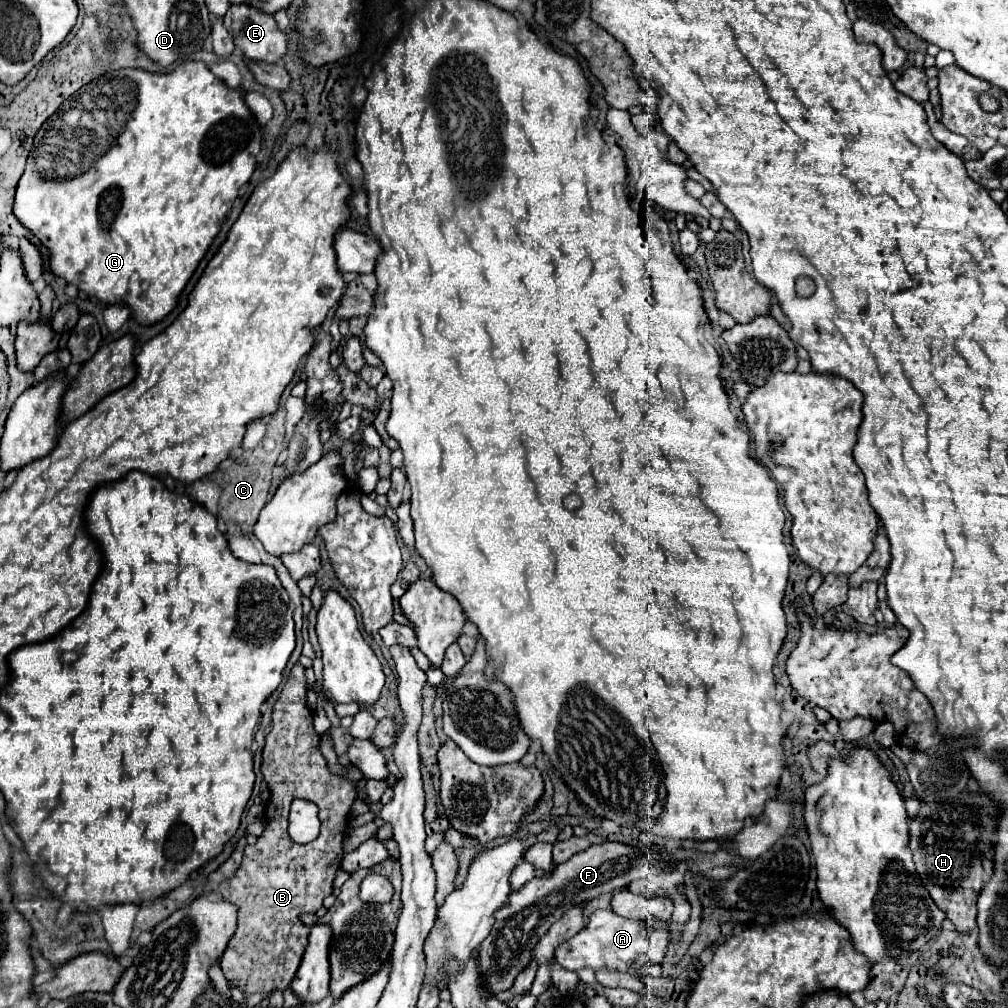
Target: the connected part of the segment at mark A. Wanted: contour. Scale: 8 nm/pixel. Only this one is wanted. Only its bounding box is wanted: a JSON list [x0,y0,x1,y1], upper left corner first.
[555,909,671,979]

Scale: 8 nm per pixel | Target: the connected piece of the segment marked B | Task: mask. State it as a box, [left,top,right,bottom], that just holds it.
[219,663,363,995]

